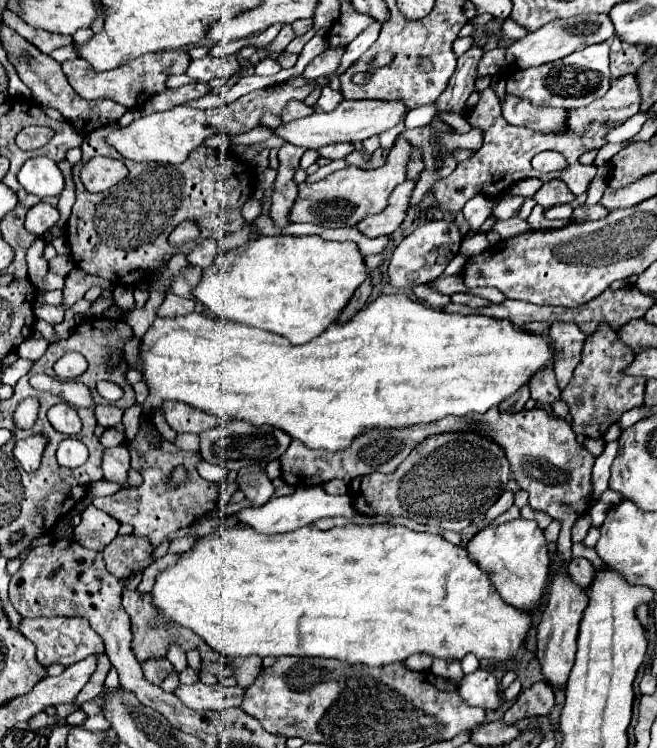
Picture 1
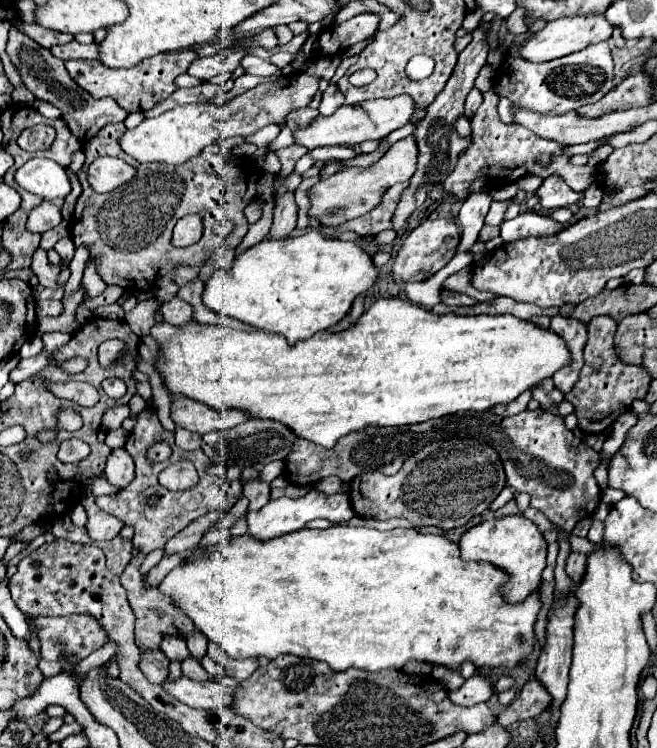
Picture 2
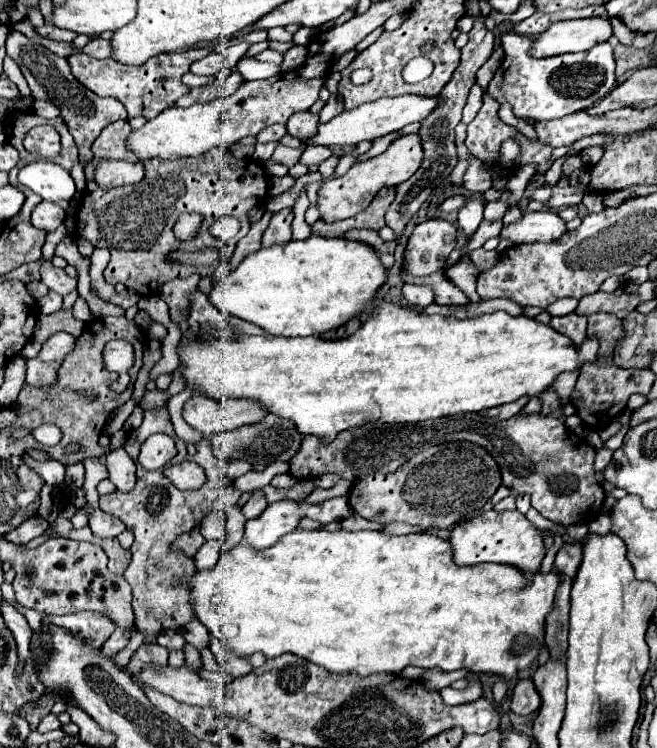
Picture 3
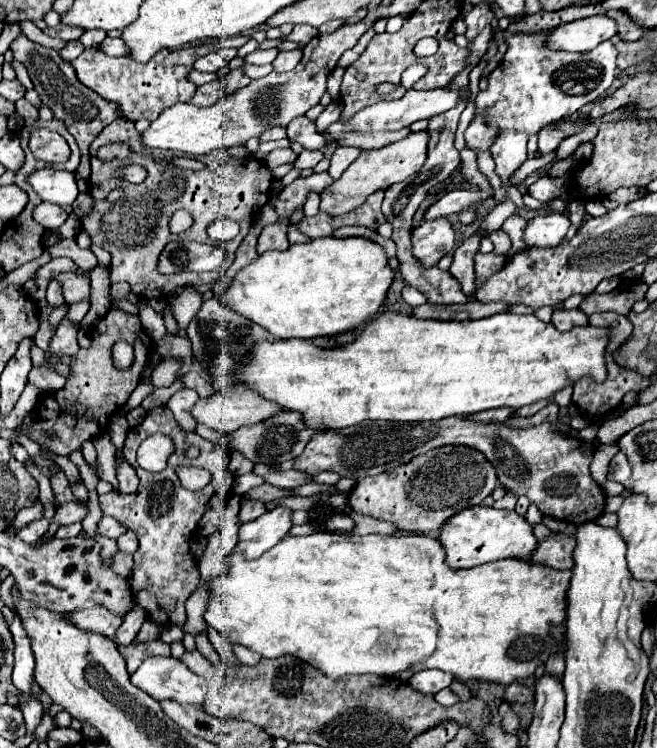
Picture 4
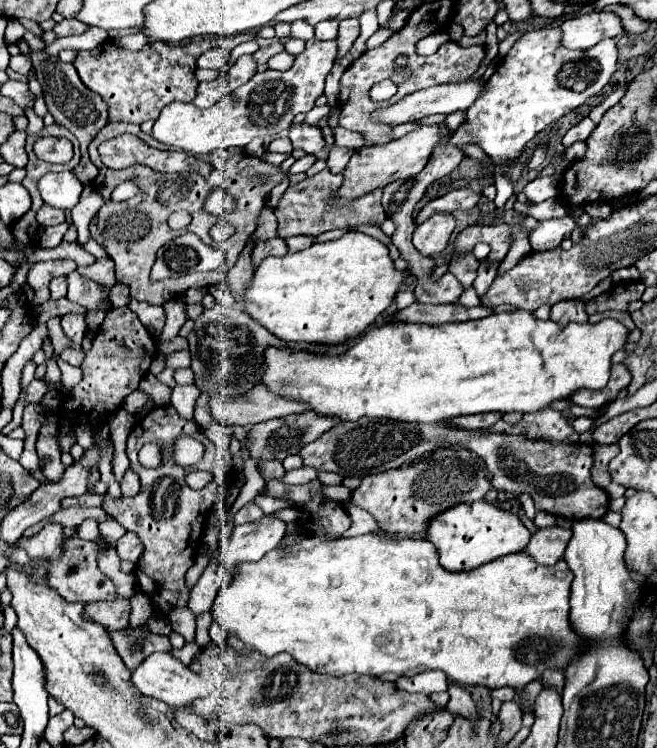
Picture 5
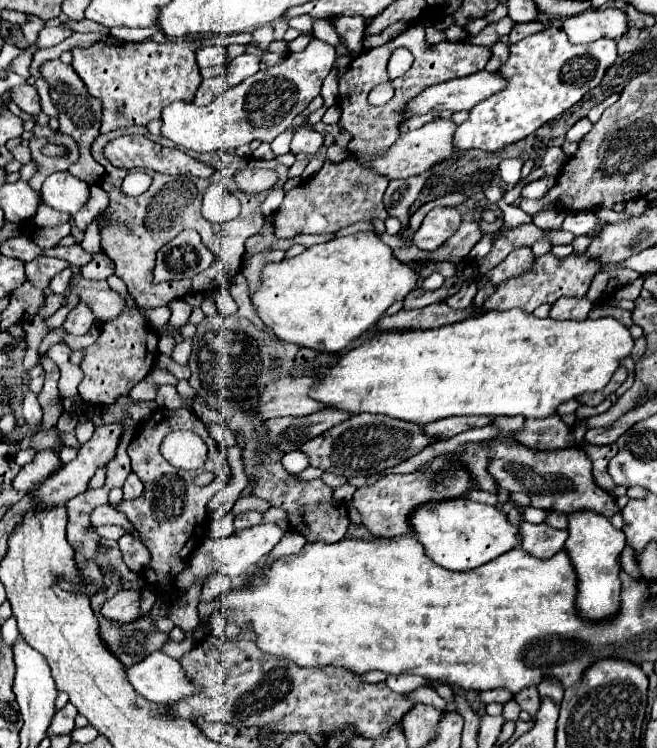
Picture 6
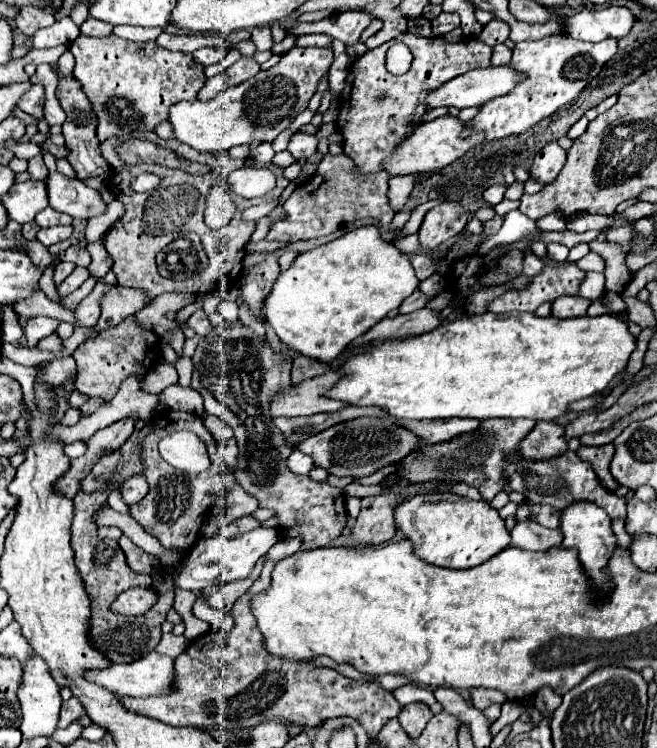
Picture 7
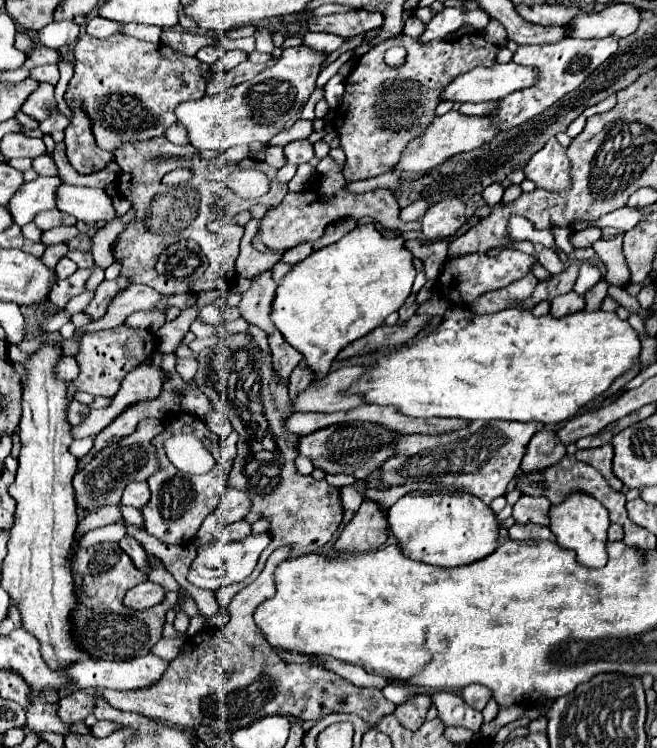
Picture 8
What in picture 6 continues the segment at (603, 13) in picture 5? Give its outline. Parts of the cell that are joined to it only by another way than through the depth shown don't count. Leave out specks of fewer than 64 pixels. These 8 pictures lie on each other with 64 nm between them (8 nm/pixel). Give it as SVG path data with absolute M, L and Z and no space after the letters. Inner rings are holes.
M588 8L564 22L564 32L572 44L588 44L600 38L620 38L628 30L628 16L618 8Z

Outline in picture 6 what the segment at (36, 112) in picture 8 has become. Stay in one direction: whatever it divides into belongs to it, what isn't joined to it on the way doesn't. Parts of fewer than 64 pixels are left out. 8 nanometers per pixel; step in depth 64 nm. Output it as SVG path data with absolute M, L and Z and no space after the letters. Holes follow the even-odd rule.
M22 84L22 86L12 88L10 92L12 92L14 102L20 106L20 110L24 110L24 112L28 112L32 116L38 116L42 112L42 108L40 108L40 96L36 92L36 86Z

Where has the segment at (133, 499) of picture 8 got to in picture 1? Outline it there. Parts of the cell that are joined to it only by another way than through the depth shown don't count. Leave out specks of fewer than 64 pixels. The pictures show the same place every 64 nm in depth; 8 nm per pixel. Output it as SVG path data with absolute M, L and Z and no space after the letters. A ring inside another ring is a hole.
M116 446L104 452L104 462L102 462L102 470L104 470L104 480L116 482L116 484L126 484L128 482L128 472L130 472L130 454L128 448Z

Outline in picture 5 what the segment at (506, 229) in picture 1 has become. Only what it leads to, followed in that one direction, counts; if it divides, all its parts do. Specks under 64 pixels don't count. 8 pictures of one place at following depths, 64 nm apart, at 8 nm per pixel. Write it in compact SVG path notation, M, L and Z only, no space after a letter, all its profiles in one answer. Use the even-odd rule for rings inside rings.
M584 212L580 218L560 218L560 220L546 220L546 222L538 222L536 230L530 234L530 246L532 252L544 252L544 250L552 250L558 248L558 244L562 242L562 238L566 234L572 234L576 228L586 230L592 224L592 218Z

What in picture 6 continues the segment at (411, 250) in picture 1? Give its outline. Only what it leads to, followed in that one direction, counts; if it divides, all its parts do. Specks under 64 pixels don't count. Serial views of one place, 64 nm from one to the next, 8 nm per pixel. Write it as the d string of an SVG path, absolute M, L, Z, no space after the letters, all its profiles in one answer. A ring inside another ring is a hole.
M434 208L426 214L420 230L414 234L414 244L422 250L436 250L442 246L462 224L458 208Z

